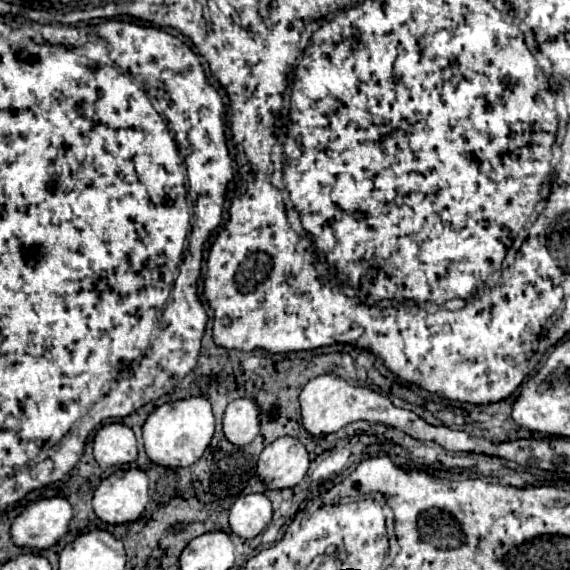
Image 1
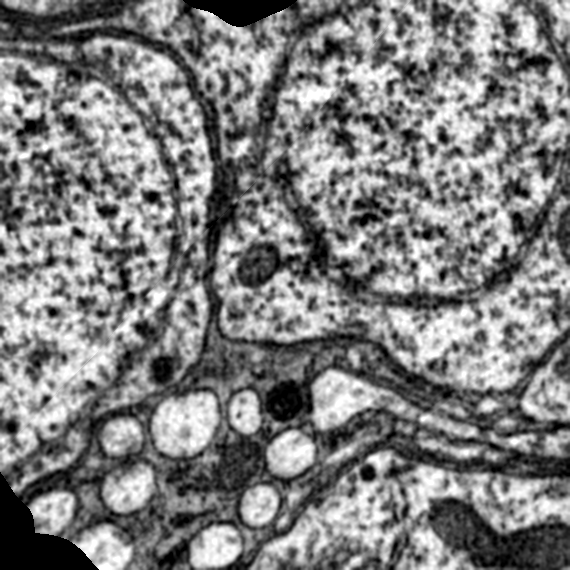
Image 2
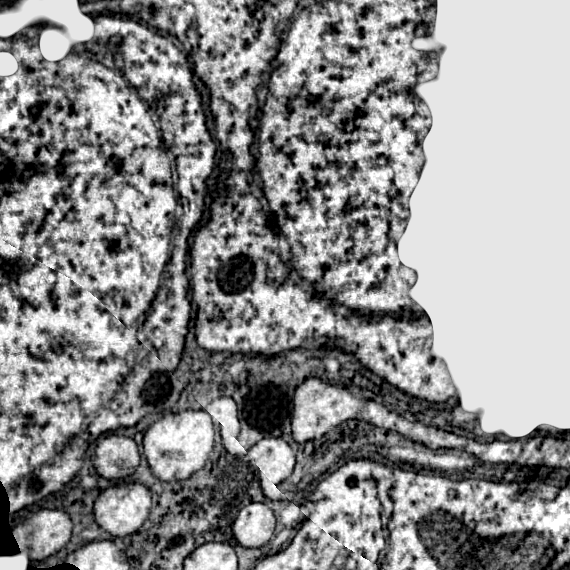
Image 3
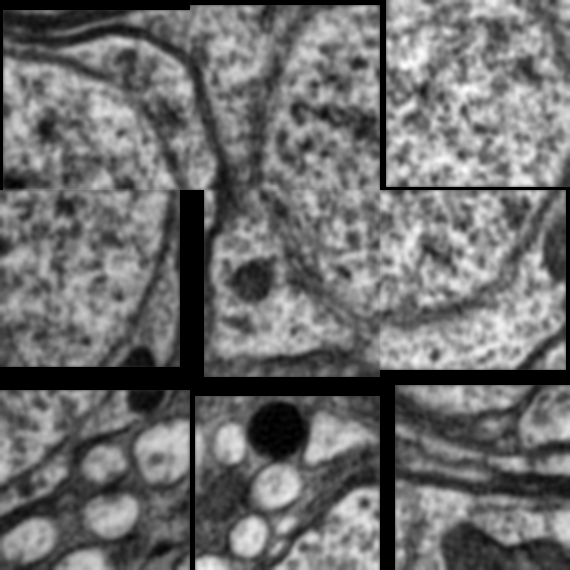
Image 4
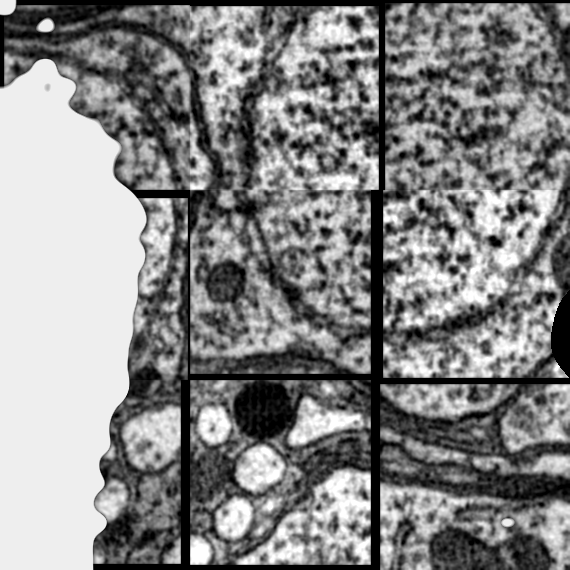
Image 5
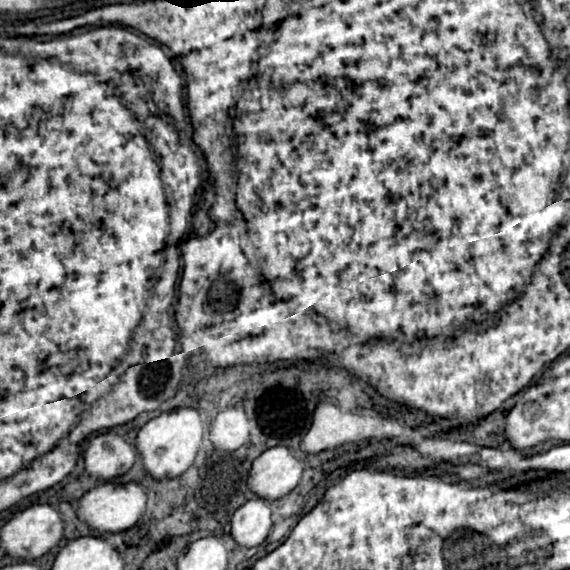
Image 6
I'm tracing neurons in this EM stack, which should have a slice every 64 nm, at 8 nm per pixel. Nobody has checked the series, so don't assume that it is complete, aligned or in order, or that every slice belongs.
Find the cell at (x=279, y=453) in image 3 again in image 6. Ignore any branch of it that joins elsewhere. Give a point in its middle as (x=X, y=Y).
(x=275, y=474)

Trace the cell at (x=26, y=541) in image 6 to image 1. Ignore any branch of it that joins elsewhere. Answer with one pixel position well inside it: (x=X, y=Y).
(x=40, y=526)

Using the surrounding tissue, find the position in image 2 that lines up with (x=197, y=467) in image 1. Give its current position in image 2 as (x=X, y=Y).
(x=207, y=455)

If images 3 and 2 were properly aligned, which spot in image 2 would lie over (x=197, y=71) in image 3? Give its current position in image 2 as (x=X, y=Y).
(x=195, y=89)

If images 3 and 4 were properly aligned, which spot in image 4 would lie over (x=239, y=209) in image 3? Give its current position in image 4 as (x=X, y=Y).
(x=260, y=212)

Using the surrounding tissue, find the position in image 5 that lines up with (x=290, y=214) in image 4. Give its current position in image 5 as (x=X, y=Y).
(x=267, y=210)

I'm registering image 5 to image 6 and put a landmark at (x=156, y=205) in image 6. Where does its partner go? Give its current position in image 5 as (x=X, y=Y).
(x=164, y=209)

